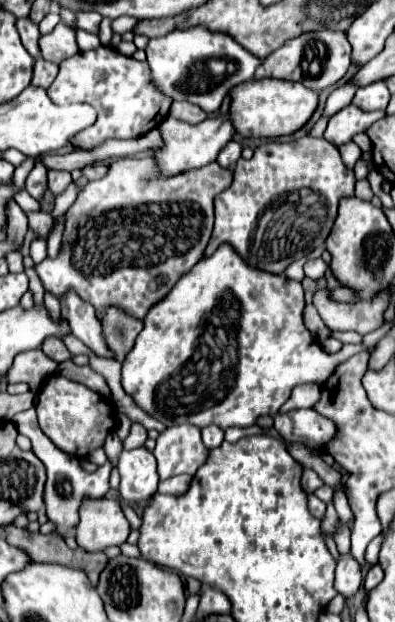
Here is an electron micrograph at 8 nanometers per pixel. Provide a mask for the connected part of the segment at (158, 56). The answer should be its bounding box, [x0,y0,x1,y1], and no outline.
[147,24,263,112]

